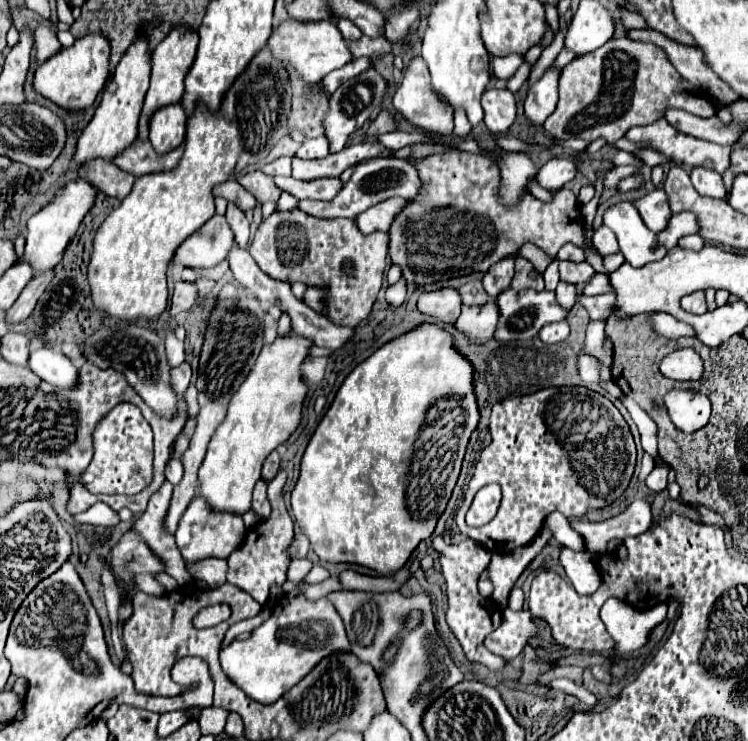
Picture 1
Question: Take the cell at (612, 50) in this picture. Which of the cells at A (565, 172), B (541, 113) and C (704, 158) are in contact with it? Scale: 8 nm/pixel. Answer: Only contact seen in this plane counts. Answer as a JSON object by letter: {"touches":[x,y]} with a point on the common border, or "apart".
{"A":"apart","B":{"touches":[557,98]},"C":{"touches":[641,125]}}

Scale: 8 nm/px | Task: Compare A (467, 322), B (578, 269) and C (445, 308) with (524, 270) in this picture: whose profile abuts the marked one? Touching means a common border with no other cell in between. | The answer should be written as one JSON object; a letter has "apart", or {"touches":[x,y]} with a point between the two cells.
{"A":"apart","B":"apart","C":"apart"}

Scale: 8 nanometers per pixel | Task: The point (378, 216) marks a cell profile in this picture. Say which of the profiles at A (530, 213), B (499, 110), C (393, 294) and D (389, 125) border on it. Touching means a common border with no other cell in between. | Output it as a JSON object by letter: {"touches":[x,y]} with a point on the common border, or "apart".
{"A":{"touches":[395,215]},"B":"apart","C":"apart","D":"apart"}

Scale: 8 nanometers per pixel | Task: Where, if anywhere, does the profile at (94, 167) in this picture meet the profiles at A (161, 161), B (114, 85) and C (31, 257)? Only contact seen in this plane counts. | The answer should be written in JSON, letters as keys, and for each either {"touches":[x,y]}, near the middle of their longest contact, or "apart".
{"A":{"touches":[122,169]},"B":{"touches":[94,158]},"C":{"touches":[90,182]}}

